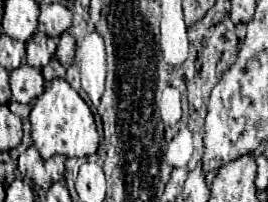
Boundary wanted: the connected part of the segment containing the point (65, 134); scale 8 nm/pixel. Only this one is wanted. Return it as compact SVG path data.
M55 78L35 100L35 106L31 110L31 138L43 160L49 160L55 154L83 158L95 154L99 146L99 134L91 108L63 78Z

